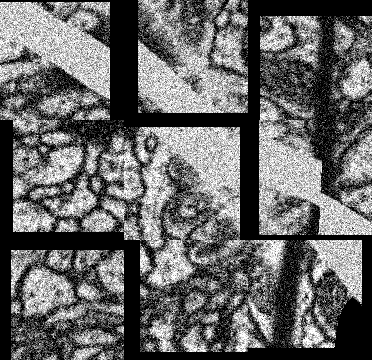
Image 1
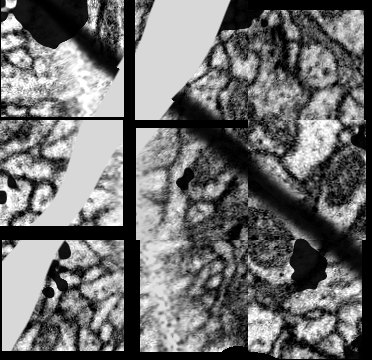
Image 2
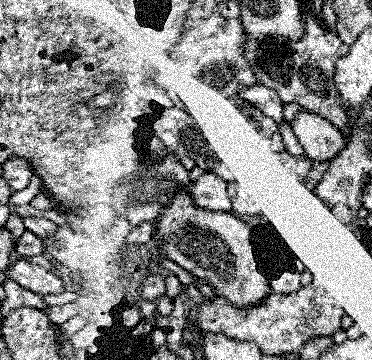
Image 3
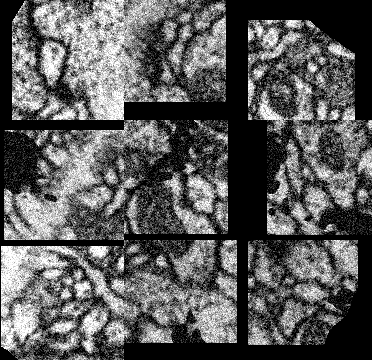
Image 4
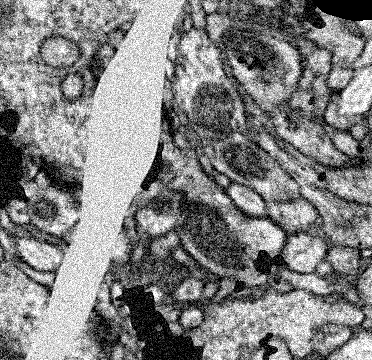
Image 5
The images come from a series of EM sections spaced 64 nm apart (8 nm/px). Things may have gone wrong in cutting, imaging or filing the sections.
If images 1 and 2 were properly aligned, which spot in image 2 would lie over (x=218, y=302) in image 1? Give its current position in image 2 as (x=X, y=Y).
(x=225, y=261)

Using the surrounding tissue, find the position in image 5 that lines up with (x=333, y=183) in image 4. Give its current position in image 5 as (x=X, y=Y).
(x=312, y=143)

